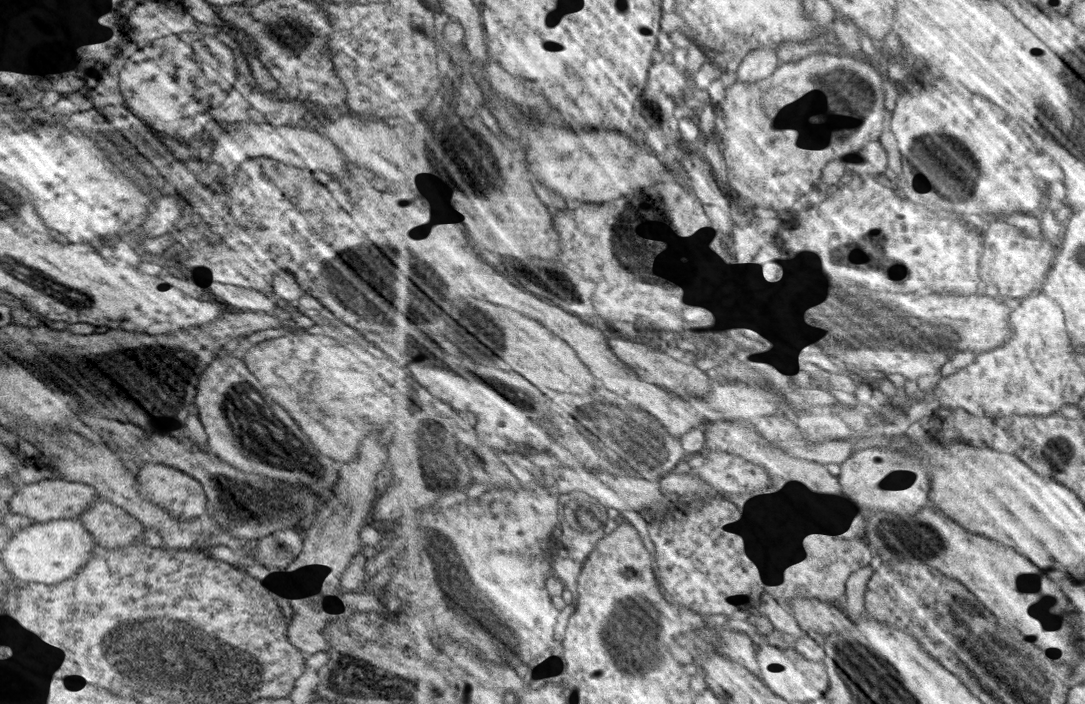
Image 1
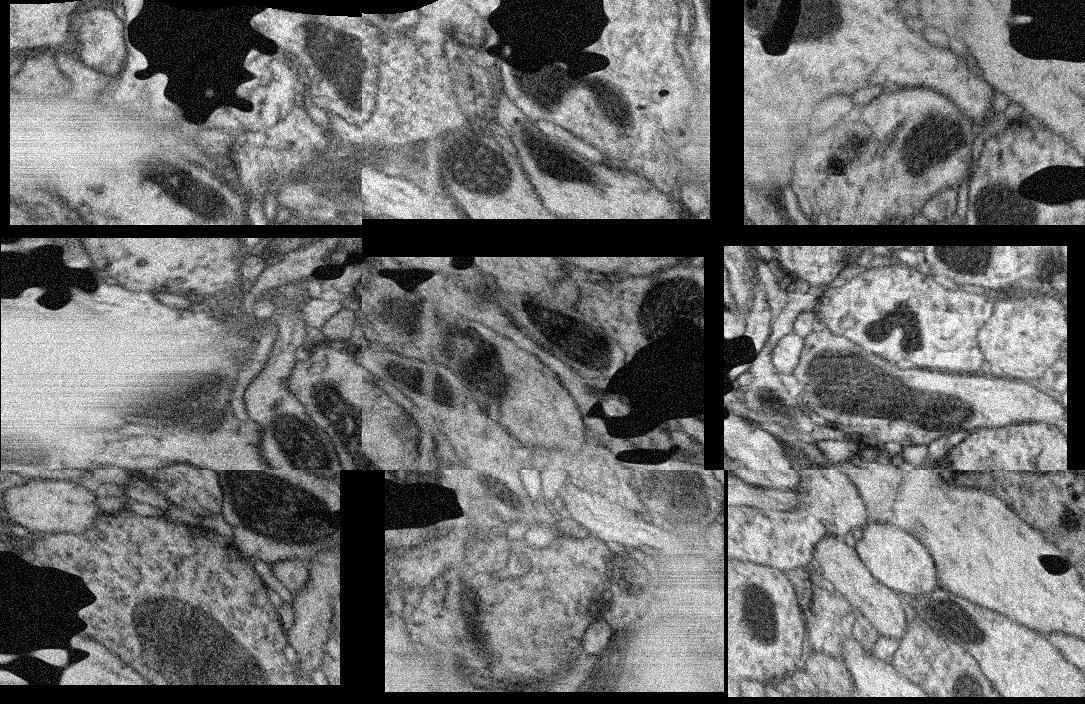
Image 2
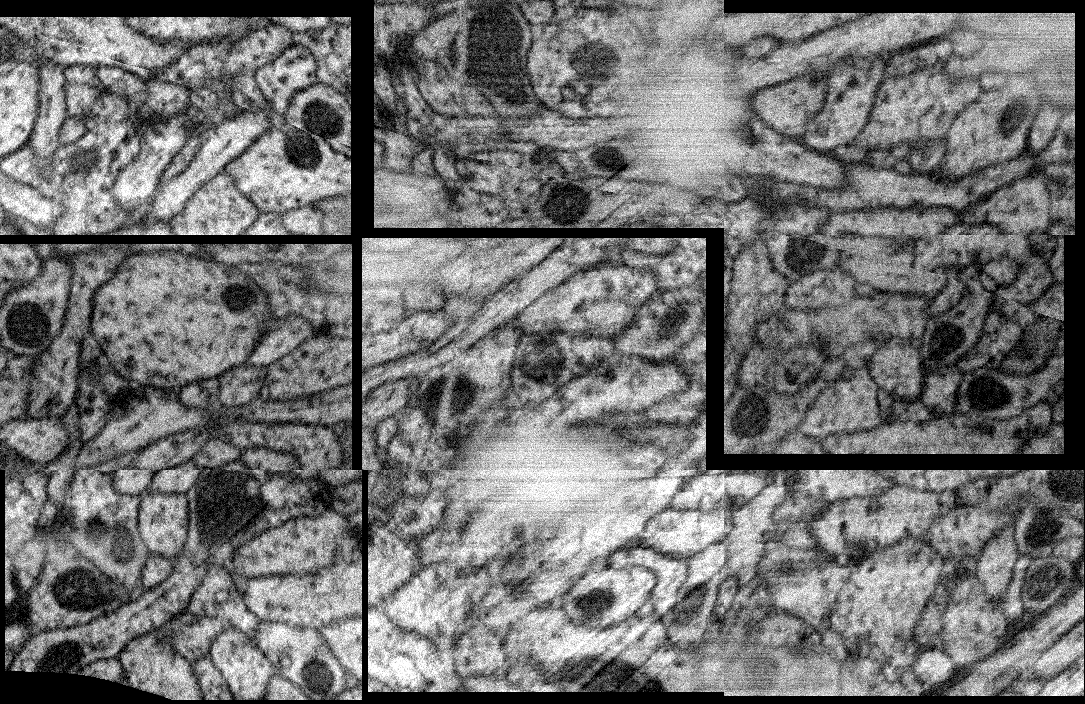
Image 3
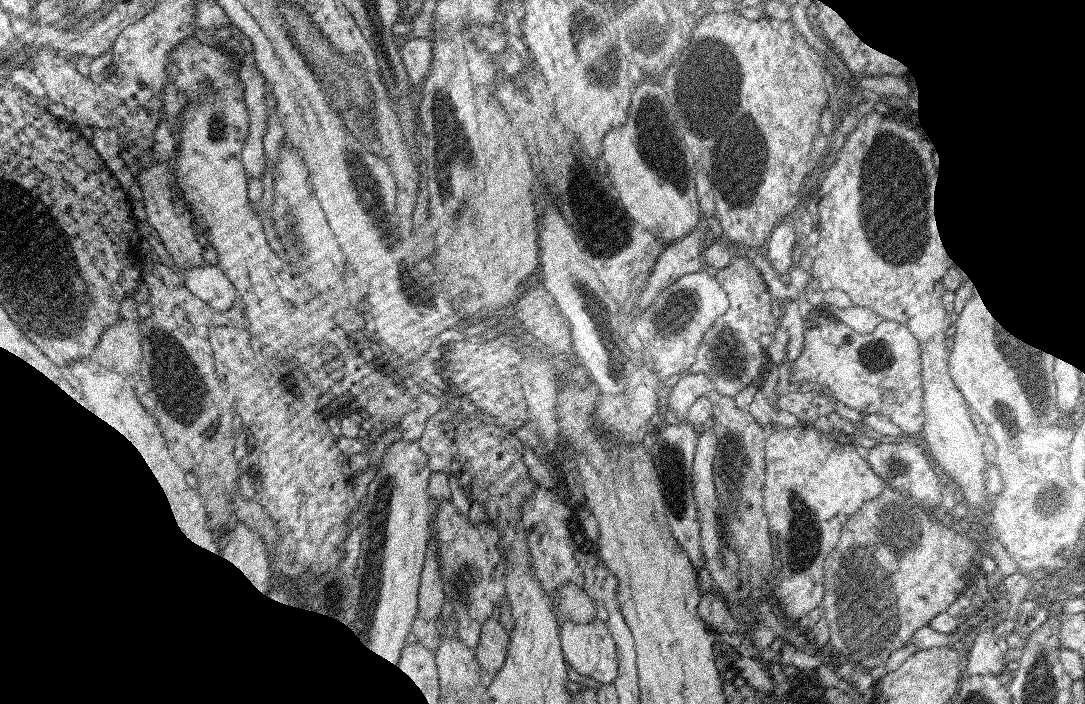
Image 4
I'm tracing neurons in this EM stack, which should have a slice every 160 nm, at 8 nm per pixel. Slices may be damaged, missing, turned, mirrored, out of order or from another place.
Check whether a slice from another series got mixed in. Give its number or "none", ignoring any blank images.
3

